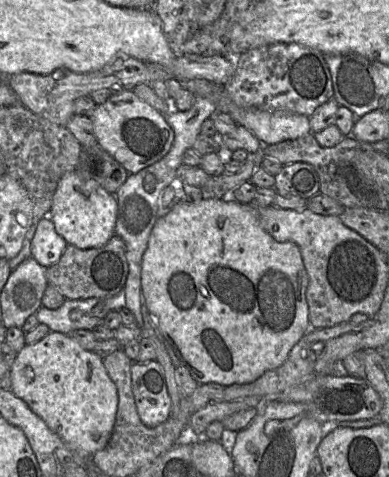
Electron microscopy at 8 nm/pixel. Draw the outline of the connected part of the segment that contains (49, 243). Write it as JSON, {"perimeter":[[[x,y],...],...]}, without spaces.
{"perimeter":[[[49,217],[40,219],[31,241],[31,255],[42,266],[49,267],[57,263],[68,243],[60,236]]]}

